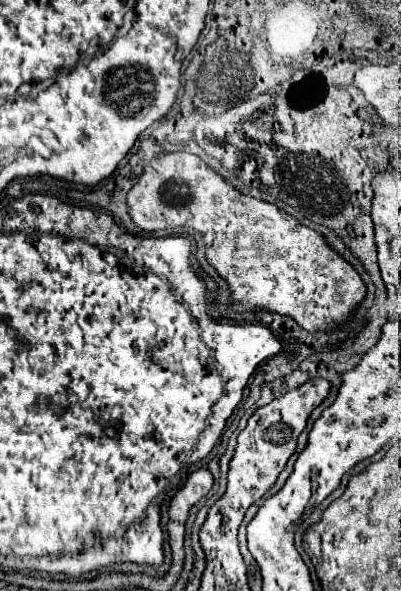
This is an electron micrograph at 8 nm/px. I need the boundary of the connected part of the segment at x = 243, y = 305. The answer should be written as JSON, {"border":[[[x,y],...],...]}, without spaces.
{"border":[[[173,152],[173,154],[167,154],[167,156],[161,156],[161,158],[155,158],[147,164],[143,176],[139,178],[139,182],[133,186],[133,190],[129,192],[129,214],[133,218],[133,222],[147,230],[147,224],[183,224],[183,226],[191,226],[199,232],[203,232],[203,240],[205,240],[205,246],[207,246],[207,260],[209,264],[219,272],[221,278],[225,278],[231,286],[231,292],[233,292],[233,300],[239,302],[237,306],[237,312],[245,312],[245,310],[251,310],[251,308],[267,308],[267,310],[273,310],[273,312],[279,312],[279,314],[285,314],[285,316],[291,316],[299,326],[303,326],[305,330],[329,330],[331,326],[337,326],[341,322],[345,322],[349,316],[351,316],[351,310],[355,308],[357,302],[363,300],[365,296],[365,284],[361,280],[361,276],[355,272],[355,268],[345,262],[339,254],[335,254],[323,240],[323,236],[303,224],[299,224],[293,216],[281,212],[277,206],[269,204],[269,202],[263,202],[263,200],[255,200],[251,196],[245,196],[245,194],[239,194],[231,184],[227,184],[215,170],[211,170],[207,164],[203,164],[197,156],[193,154],[187,154],[187,152]]]}

